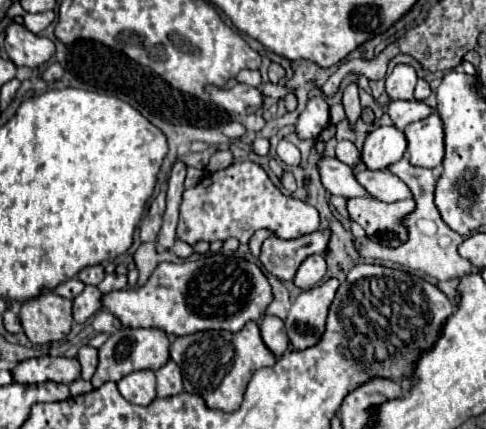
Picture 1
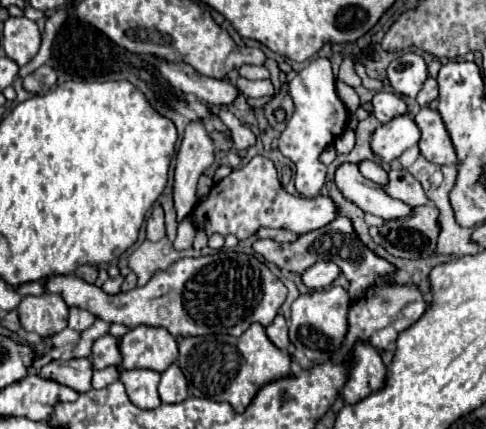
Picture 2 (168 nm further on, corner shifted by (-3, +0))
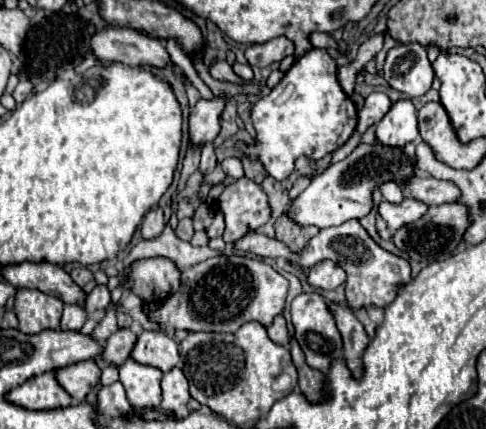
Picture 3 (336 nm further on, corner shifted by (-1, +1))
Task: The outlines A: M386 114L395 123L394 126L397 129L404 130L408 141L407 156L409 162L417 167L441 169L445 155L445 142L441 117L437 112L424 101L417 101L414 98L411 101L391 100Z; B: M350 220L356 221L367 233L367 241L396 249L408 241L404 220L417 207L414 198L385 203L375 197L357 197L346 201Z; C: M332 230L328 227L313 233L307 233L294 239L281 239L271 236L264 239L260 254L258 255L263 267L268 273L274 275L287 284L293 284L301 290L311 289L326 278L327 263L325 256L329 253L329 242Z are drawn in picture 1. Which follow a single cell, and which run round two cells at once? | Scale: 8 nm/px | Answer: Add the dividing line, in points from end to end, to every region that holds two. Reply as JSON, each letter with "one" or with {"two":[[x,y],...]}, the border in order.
{"A":{"two":[[434,112],[410,122],[403,129]]},"B":"one","C":{"two":[[324,256],[321,254],[311,254],[298,267],[291,279],[292,282]]}}

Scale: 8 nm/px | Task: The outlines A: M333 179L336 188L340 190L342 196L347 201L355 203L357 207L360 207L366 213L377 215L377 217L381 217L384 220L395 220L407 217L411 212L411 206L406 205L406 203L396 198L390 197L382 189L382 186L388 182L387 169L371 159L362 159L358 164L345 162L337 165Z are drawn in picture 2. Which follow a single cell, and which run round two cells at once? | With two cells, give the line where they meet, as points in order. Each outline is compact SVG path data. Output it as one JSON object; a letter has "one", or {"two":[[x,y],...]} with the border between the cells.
{"A":{"two":[[357,164],[357,168],[364,176],[381,186]]}}

